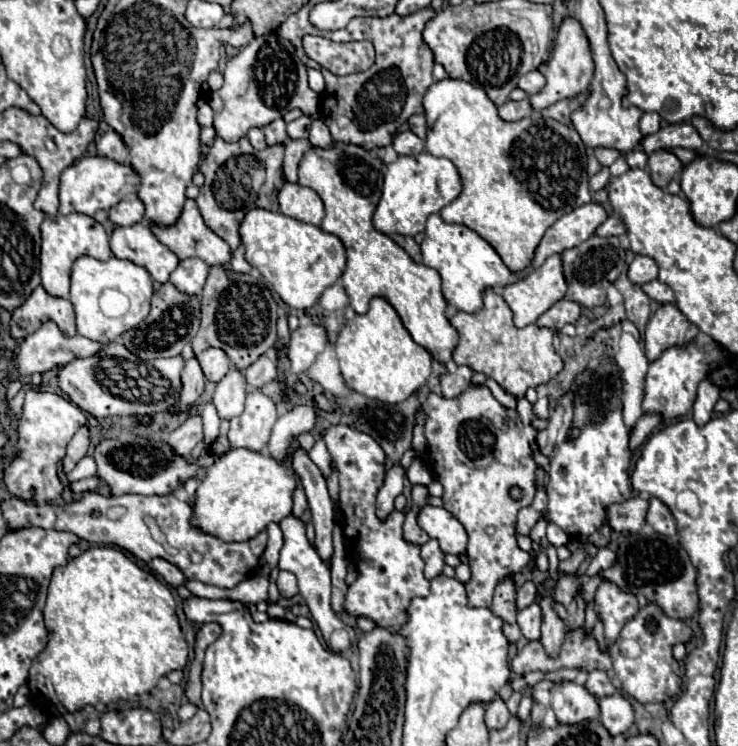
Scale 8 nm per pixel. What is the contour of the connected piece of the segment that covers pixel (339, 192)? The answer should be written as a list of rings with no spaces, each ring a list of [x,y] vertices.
[[[335,143],[329,147],[329,149],[317,149],[317,147],[311,147],[303,159],[299,161],[299,179],[297,183],[303,185],[303,187],[309,187],[309,189],[315,189],[317,195],[323,199],[325,203],[325,219],[321,223],[321,229],[339,237],[343,247],[345,247],[345,253],[347,253],[347,265],[345,265],[345,271],[341,275],[341,283],[349,295],[349,305],[357,311],[357,313],[365,313],[367,311],[367,305],[373,297],[385,297],[399,313],[405,329],[411,333],[413,341],[427,347],[427,351],[433,355],[435,353],[435,359],[439,359],[443,365],[451,359],[451,353],[453,353],[453,347],[457,345],[457,331],[453,329],[453,325],[445,319],[445,307],[447,307],[447,301],[441,293],[441,277],[435,269],[427,267],[427,265],[421,265],[421,263],[415,263],[397,243],[393,243],[391,237],[379,233],[373,223],[371,223],[371,217],[373,217],[373,211],[381,199],[381,185],[383,185],[383,163],[381,159],[373,157],[371,151],[367,151],[365,147],[359,147],[359,145],[341,145],[341,143]]]

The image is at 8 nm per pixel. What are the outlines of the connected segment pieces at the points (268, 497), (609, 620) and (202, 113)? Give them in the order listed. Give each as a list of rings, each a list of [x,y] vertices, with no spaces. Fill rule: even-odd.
[[[229,449],[209,469],[195,491],[191,525],[221,541],[249,541],[271,521],[279,523],[291,513],[297,479],[265,453]]]
[[[603,581],[595,593],[595,611],[603,621],[607,645],[611,645],[613,641],[617,641],[623,625],[637,615],[639,603],[635,595],[621,591],[609,581]]]
[[[203,103],[203,105],[199,107],[199,111],[197,111],[197,123],[199,123],[201,127],[213,125],[213,109],[211,109],[207,103]]]

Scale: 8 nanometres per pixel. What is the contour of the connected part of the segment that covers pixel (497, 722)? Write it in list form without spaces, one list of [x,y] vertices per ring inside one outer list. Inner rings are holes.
[[[501,697],[487,703],[487,707],[485,707],[485,725],[487,725],[487,729],[503,729],[507,725],[509,717],[511,715],[509,715],[505,703],[501,701]]]

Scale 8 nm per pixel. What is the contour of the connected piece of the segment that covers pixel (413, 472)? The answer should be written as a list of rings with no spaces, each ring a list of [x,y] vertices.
[[[415,459],[415,461],[411,463],[411,467],[407,469],[407,477],[409,477],[409,481],[411,481],[413,485],[417,485],[417,483],[429,485],[429,483],[433,481],[431,471],[421,463],[421,459]]]

